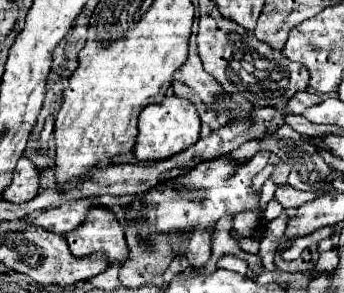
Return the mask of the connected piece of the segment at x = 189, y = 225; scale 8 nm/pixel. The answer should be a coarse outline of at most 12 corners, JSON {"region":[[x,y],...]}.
{"region":[[269,152],[199,162],[155,188],[147,226],[181,232],[259,212]]}

